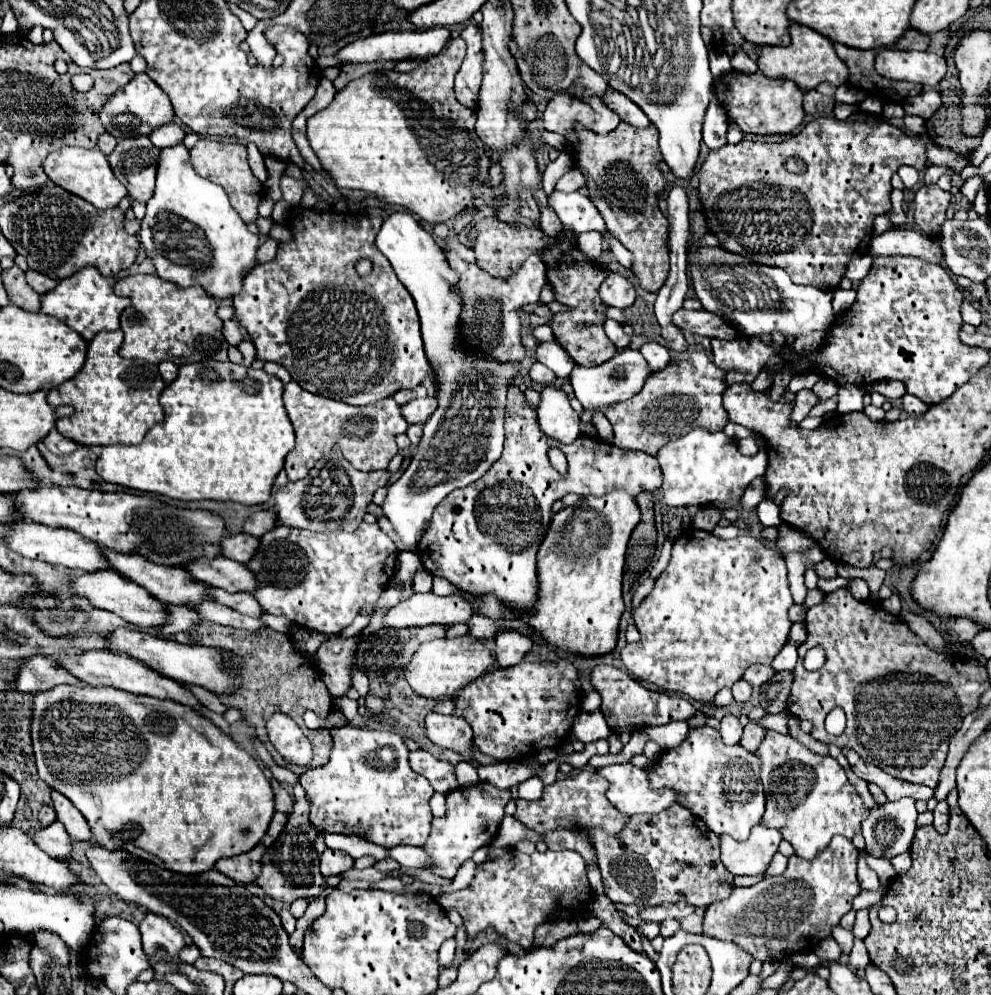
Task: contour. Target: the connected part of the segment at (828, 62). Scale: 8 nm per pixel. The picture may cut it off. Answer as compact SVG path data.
M797 23L789 25L789 35L791 35L789 47L761 47L759 49L757 65L767 77L793 81L793 83L815 83L815 87L821 81L829 81L835 85L847 83L847 67L843 61L837 59L833 43L827 41L827 37Z

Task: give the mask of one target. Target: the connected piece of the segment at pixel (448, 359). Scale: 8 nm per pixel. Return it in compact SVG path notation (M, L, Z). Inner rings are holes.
M391 213L385 219L377 235L377 247L389 259L395 275L415 299L421 317L425 355L437 383L439 407L423 425L421 443L417 445L409 467L389 487L383 505L385 517L393 523L399 539L415 549L437 503L451 491L467 487L483 477L501 457L507 389L517 377L517 371L513 363L499 363L487 355L471 353L465 347L461 337L463 299L457 293L459 275L449 267L445 253L433 237L409 213Z

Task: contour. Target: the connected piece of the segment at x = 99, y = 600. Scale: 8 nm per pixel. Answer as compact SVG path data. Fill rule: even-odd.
M105 569L105 571L99 571L99 573L83 573L83 575L75 577L69 587L75 589L75 593L79 597L89 599L93 603L93 607L113 611L113 613L117 613L119 617L123 617L125 621L129 621L133 625L139 625L139 627L163 627L167 623L167 607L165 607L165 603L157 601L149 591L145 591L135 581L123 577L115 569Z

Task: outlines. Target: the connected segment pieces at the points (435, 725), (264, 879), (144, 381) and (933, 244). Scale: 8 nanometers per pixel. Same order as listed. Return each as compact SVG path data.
M435 711L427 713L425 717L425 735L433 745L443 749L451 749L459 753L467 761L475 761L473 753L473 731L463 717L455 715L439 715Z
M299 781L293 785L293 799L295 799L293 813L289 815L289 821L285 829L281 831L279 839L267 849L263 857L263 871L259 879L255 881L259 887L265 889L267 895L283 903L293 903L295 899L315 899L327 887L325 877L319 871L319 855L313 847L313 841L317 835L315 831L311 831L311 825L307 823L309 801Z
M121 329L97 333L89 343L83 369L73 379L53 387L47 393L51 407L75 407L71 417L57 421L57 429L63 437L81 445L137 445L153 425L163 421L159 395L165 389L165 381L161 379L157 365L137 359L123 359L119 355L121 343Z
M889 229L883 235L873 235L871 255L907 255L919 257L925 263L941 263L943 249L937 237L929 239L913 229Z

